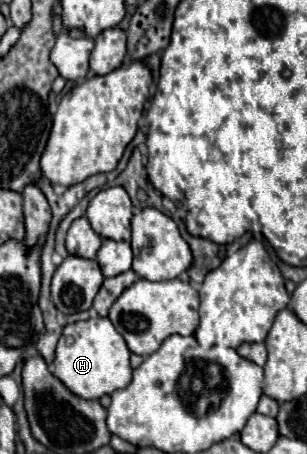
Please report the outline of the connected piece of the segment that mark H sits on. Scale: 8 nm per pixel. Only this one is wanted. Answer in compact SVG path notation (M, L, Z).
M108 317L70 323L64 327L56 347L54 375L68 387L68 391L82 399L100 399L102 395L112 395L114 391L128 387L132 381L130 349Z

